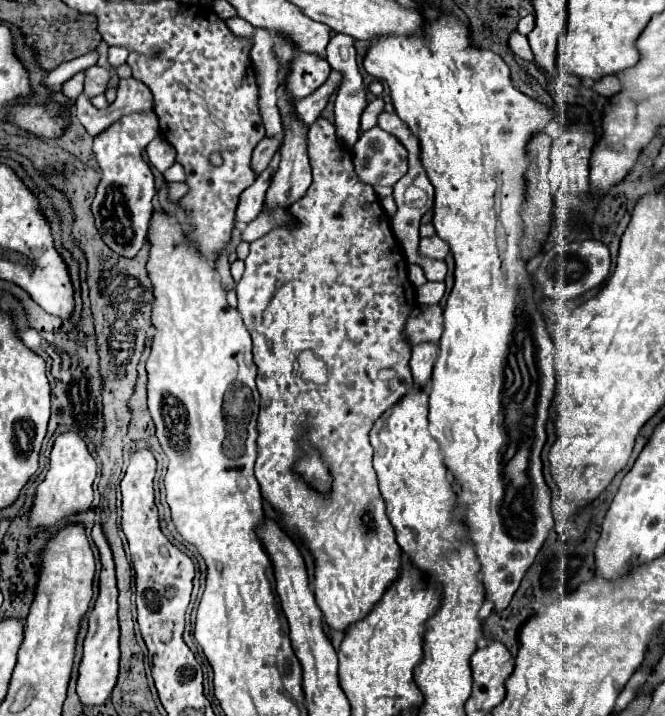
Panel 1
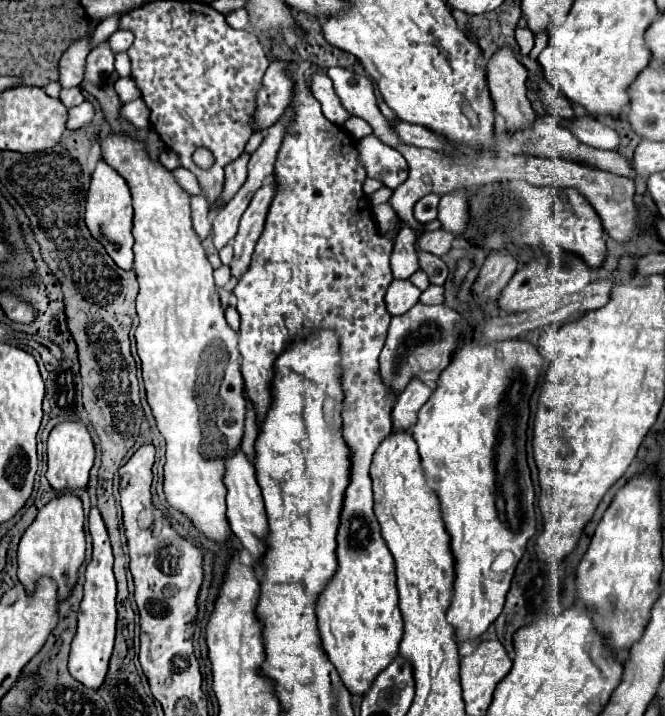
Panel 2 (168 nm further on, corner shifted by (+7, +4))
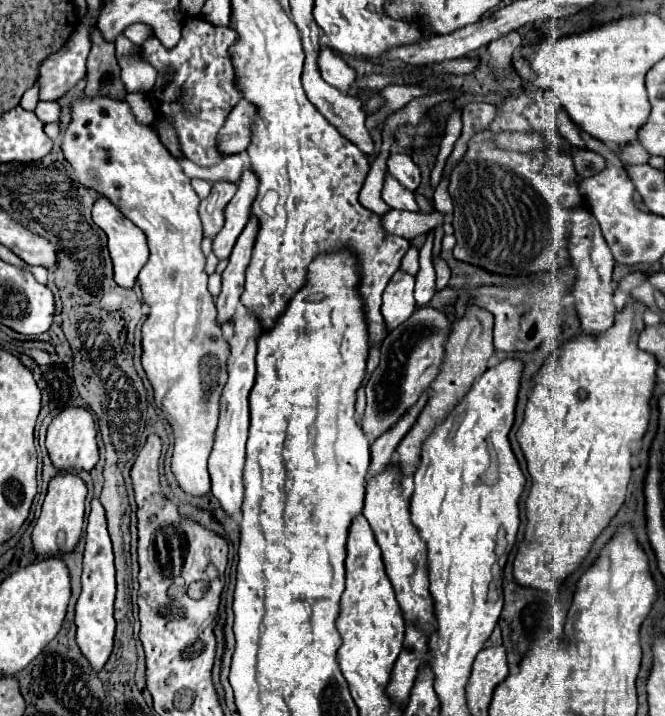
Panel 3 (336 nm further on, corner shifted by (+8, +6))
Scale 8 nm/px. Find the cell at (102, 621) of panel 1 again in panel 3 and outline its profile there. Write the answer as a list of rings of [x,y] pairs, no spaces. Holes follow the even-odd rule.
[[[98,498],[92,500],[92,510],[88,516],[88,526],[86,526],[86,550],[84,550],[84,572],[82,572],[82,594],[76,602],[76,642],[90,662],[94,670],[100,670],[110,652],[112,652],[112,642],[114,642],[114,594],[116,594],[116,582],[114,582],[114,556],[112,556],[112,542],[106,530],[106,516],[104,508]]]

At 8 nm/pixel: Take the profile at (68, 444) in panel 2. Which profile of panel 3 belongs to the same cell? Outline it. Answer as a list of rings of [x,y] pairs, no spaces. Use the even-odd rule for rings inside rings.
[[[66,408],[54,416],[46,434],[46,448],[52,464],[58,470],[92,470],[98,462],[96,426],[94,418],[86,408]]]

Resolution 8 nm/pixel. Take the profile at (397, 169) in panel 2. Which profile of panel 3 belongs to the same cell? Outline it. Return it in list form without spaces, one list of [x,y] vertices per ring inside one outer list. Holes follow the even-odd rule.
[[[392,154],[388,158],[388,172],[408,190],[416,190],[420,184],[420,168],[408,154]]]

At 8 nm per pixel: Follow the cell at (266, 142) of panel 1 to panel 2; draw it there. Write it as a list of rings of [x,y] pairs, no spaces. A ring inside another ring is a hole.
[[[243,152],[237,160],[233,160],[231,164],[225,166],[225,188],[223,188],[223,194],[221,194],[221,200],[217,202],[219,206],[227,204],[235,192],[243,186],[243,182],[247,180],[247,166],[249,166],[249,158],[251,154]]]

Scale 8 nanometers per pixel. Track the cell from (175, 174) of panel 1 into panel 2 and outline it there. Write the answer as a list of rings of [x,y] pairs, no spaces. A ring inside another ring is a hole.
[[[179,166],[179,168],[175,168],[175,170],[171,170],[173,172],[173,176],[175,176],[175,180],[179,182],[179,186],[183,188],[183,190],[187,190],[189,194],[201,194],[201,190],[199,190],[199,184],[197,184],[197,178],[187,170],[187,168],[183,168],[183,166]]]

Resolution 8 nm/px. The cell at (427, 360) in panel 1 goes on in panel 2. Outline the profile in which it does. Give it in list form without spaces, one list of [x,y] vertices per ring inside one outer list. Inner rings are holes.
[[[411,380],[407,388],[399,394],[397,404],[393,408],[393,430],[413,428],[413,424],[417,422],[419,408],[429,400],[431,392],[433,390],[423,380]]]

